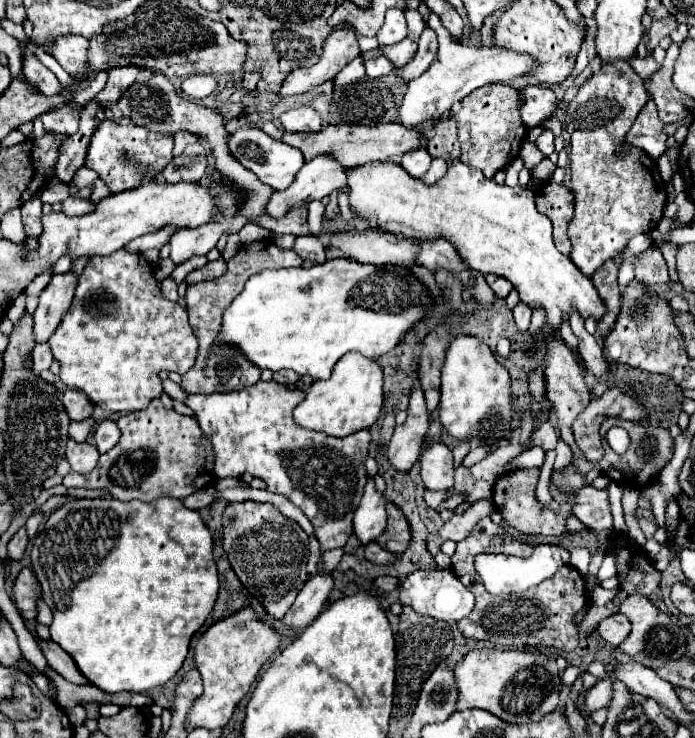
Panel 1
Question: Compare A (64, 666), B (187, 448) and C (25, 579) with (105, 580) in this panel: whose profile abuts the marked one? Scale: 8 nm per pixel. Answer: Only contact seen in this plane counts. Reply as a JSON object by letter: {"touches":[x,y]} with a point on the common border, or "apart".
{"A":{"touches":[72,659]},"B":{"touches":[146,501]},"C":{"touches":[37,580]}}

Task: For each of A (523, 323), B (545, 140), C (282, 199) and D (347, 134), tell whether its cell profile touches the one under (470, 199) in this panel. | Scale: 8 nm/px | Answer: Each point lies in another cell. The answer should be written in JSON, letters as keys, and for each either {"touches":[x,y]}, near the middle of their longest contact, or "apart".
{"A":{"touches":[525,304]},"B":"apart","C":{"touches":[345,178]},"D":{"touches":[367,163]}}

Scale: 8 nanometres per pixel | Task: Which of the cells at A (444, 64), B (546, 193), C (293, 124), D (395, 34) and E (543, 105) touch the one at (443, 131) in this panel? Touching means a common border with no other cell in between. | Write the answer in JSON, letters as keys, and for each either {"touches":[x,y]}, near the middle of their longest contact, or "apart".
{"A":{"touches":[443,113]},"B":"apart","C":"apart","D":"apart","E":"apart"}

